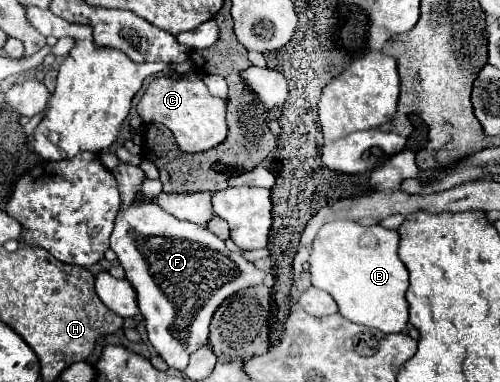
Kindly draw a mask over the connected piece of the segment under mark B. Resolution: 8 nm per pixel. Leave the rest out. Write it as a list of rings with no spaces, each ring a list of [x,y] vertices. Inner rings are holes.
[[[347,219],[331,221],[319,229],[313,241],[309,257],[311,283],[335,299],[345,319],[383,333],[401,333],[409,321],[409,303],[405,299],[409,271],[399,259],[397,249],[397,231],[389,231],[381,225],[363,227]]]

